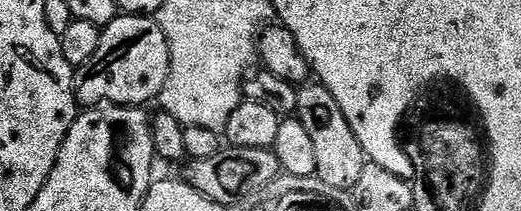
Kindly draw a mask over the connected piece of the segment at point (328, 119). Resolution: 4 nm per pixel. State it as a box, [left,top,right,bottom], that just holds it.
[296,81,368,192]

